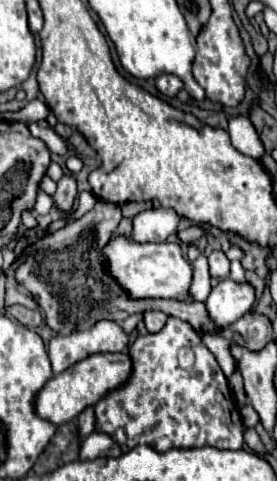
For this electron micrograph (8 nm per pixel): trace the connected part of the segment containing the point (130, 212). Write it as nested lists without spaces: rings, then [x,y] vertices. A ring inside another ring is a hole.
[[[144,201],[144,203],[126,203],[126,205],[122,207],[122,215],[128,217],[128,219],[132,219],[134,215],[138,215],[140,211],[146,211],[146,209],[150,209],[150,207],[152,207],[150,201]]]

